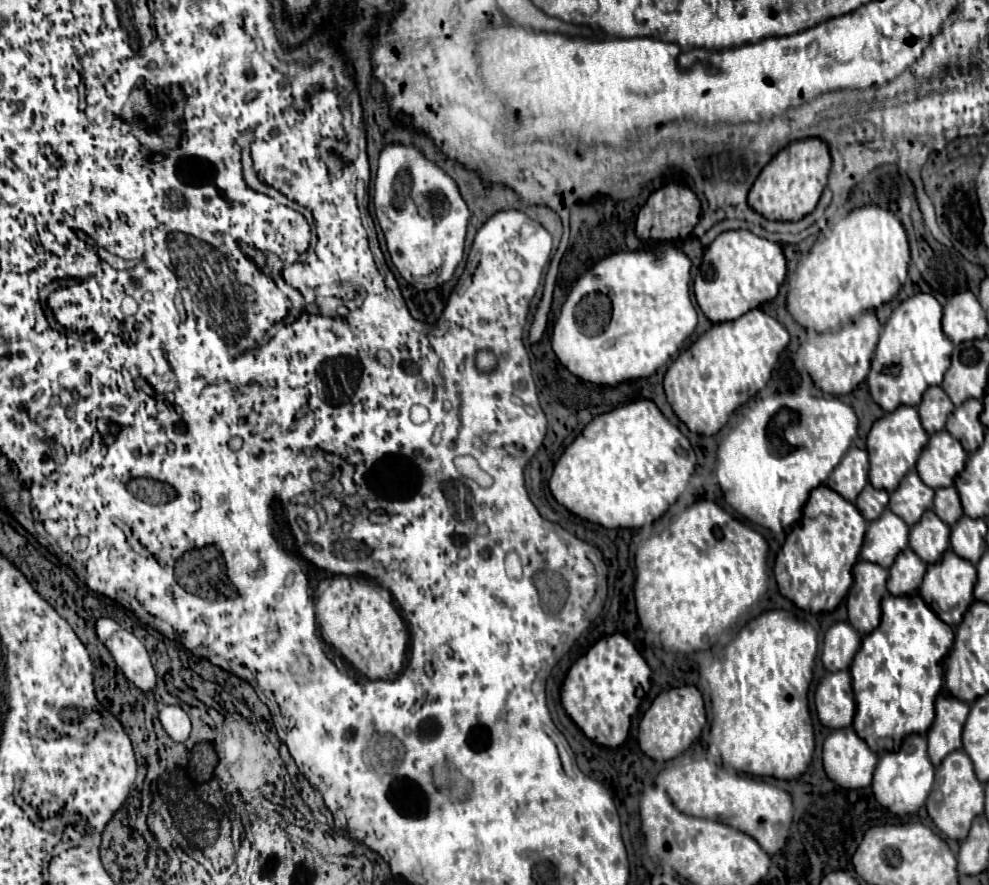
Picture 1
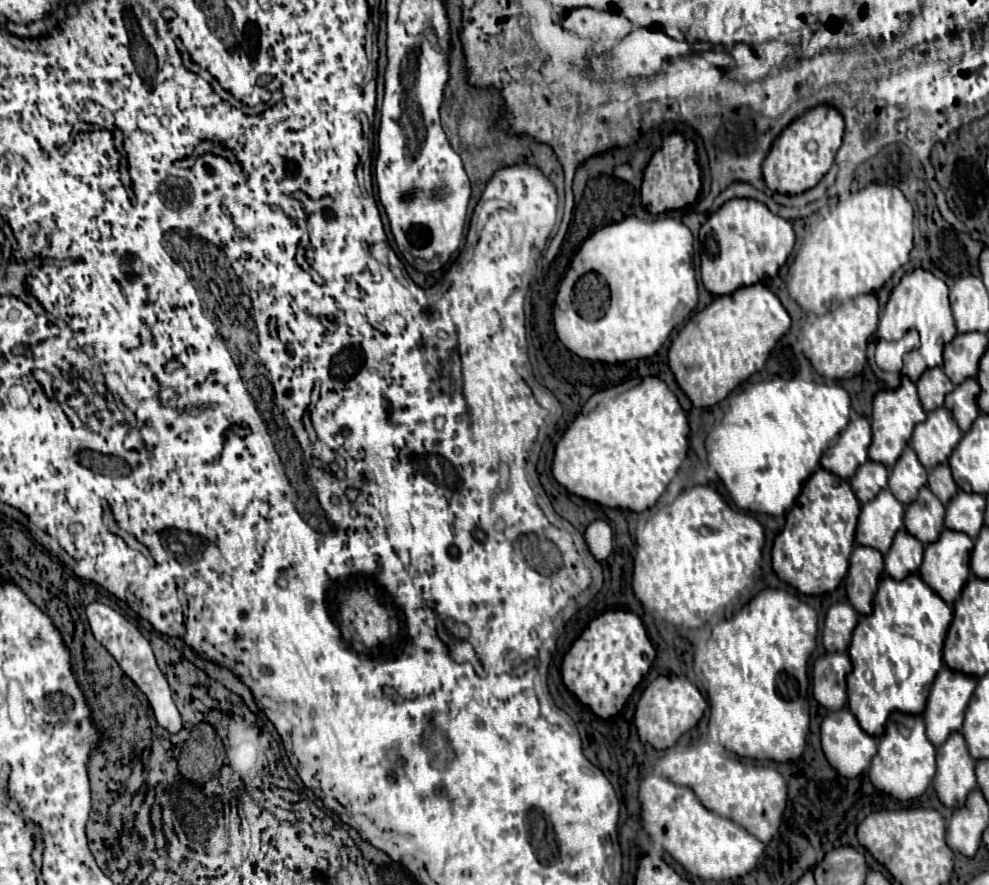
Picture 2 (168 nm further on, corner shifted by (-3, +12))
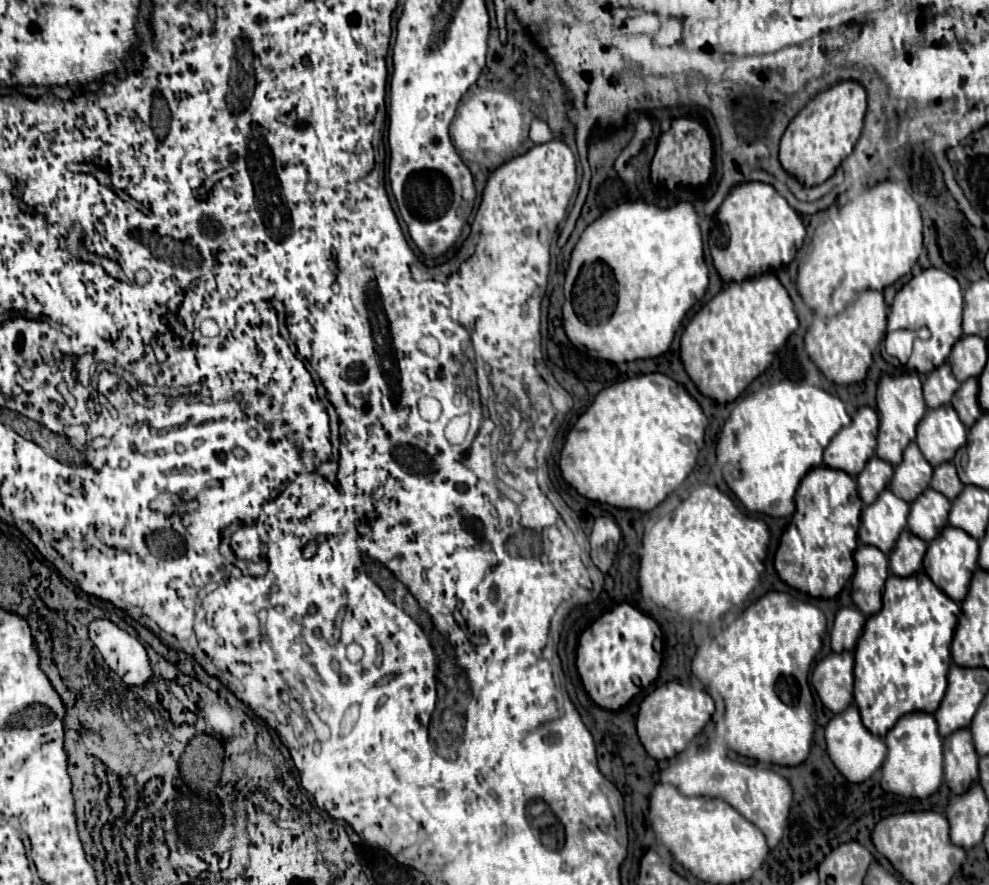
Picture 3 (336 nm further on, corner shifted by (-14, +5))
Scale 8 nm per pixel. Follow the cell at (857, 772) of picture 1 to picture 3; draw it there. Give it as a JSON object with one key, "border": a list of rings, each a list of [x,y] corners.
{"border":[[[851,703],[845,711],[831,717],[831,721],[825,727],[825,741],[831,761],[841,771],[841,775],[851,783],[863,783],[865,779],[869,779],[877,769],[881,769],[887,755],[885,741],[865,729],[855,703]]]}

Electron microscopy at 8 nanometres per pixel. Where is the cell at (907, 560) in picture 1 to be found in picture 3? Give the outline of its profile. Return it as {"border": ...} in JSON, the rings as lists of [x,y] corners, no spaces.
{"border":[[[905,529],[899,535],[899,541],[895,543],[895,549],[889,555],[891,571],[899,577],[909,577],[911,573],[917,573],[921,569],[925,551],[927,551],[927,543]]]}

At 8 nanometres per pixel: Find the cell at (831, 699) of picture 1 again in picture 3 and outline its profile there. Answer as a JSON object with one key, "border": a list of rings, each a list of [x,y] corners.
{"border":[[[849,651],[827,655],[815,665],[811,683],[823,705],[839,713],[853,701],[853,655]]]}

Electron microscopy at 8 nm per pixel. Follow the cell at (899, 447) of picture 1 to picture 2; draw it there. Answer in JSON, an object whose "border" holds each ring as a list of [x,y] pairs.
{"border":[[[904,378],[900,388],[896,390],[880,390],[874,396],[874,410],[872,410],[872,422],[870,422],[872,424],[872,444],[868,450],[870,460],[880,462],[884,466],[894,466],[912,438],[914,426],[924,420],[926,420],[926,412],[918,400],[916,386],[908,378]]]}

